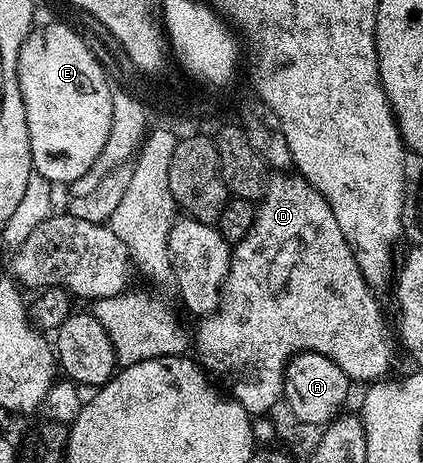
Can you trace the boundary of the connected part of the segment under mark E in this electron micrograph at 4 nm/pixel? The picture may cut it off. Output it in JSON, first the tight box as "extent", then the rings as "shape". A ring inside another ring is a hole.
{"extent":[17,21,113,185],"shape":[[[63,21],[34,28],[19,50],[17,77],[25,105],[25,121],[29,125],[29,149],[34,174],[45,177],[52,185],[70,185],[79,177],[84,177],[85,173],[93,170],[99,158],[104,158],[113,121],[113,87],[107,84],[107,75],[98,57],[91,52],[90,45],[73,28],[66,27]]]}

